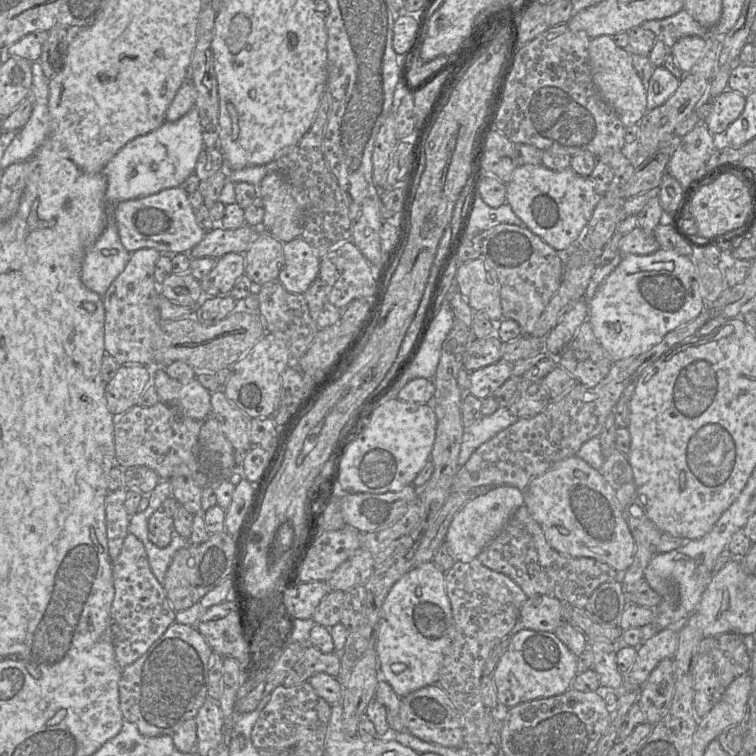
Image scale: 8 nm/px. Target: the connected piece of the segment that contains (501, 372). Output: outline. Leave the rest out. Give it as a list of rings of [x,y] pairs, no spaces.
[[[501,360],[470,372],[469,393],[479,399],[492,395],[511,377],[512,365]]]

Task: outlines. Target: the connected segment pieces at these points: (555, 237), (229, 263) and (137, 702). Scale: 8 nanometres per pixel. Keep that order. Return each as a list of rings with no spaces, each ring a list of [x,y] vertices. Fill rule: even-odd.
[[[543,164],[517,166],[506,187],[507,203],[513,212],[557,252],[566,252],[584,234],[602,196],[596,193],[589,176],[581,176],[571,168],[554,171]]]
[[[230,252],[218,258],[207,276],[200,280],[204,297],[229,294],[237,279],[245,274],[244,253]]]
[[[173,623],[143,656],[122,669],[119,700],[125,720],[134,723],[146,737],[172,736],[184,722],[195,719],[208,697],[208,673],[212,659],[213,650],[195,626]]]

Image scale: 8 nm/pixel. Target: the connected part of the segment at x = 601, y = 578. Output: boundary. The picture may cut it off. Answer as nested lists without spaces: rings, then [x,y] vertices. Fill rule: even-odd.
[[[525,505],[514,511],[500,533],[480,552],[477,559],[485,567],[512,579],[528,598],[546,595],[560,600],[561,603],[569,603],[580,608],[585,608],[590,596],[601,584],[618,580],[618,572],[605,563],[586,557],[565,557],[552,549],[547,543],[540,525]]]

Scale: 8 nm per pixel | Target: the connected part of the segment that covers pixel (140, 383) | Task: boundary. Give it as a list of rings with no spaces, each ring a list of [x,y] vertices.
[[[121,364],[115,376],[105,386],[109,411],[117,417],[138,405],[140,397],[150,384],[152,384],[150,370],[146,365]]]

